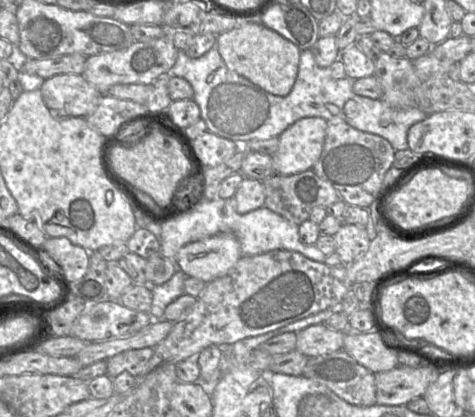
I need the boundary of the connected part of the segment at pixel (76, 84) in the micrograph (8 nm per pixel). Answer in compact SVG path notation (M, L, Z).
M82 74L54 75L48 79L41 81L39 85L39 89L41 91L45 105L50 110L50 113L54 118L61 118L61 117L85 117L86 118L98 106L101 99L101 95L106 94L98 91L83 77Z

